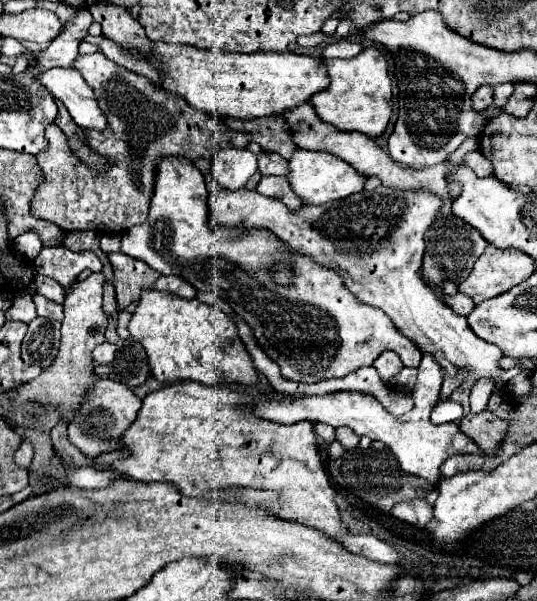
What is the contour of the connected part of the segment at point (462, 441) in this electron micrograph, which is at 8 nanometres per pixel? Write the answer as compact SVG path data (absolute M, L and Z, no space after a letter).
M424 356L420 362L418 380L416 380L416 406L402 416L392 416L372 394L366 394L366 392L332 392L324 396L288 398L286 394L280 394L272 388L242 388L242 390L256 398L256 414L260 418L268 418L272 422L284 422L284 424L310 420L310 422L324 422L334 428L346 426L354 430L358 436L368 436L372 440L384 442L398 458L404 472L420 476L432 484L438 484L442 480L440 466L452 454L480 454L480 456L484 454L466 434L462 436L460 426L456 422L448 422L448 424L430 422L430 412L438 402L440 386L442 386L440 366L436 366L436 362L432 362L430 356Z

